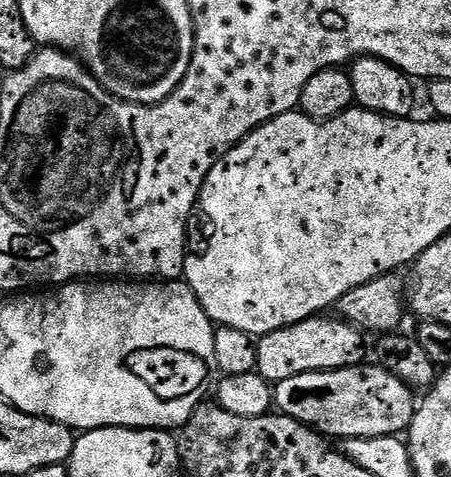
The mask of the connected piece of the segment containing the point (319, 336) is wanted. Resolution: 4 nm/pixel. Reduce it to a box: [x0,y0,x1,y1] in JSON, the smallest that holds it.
[256,315,366,383]

